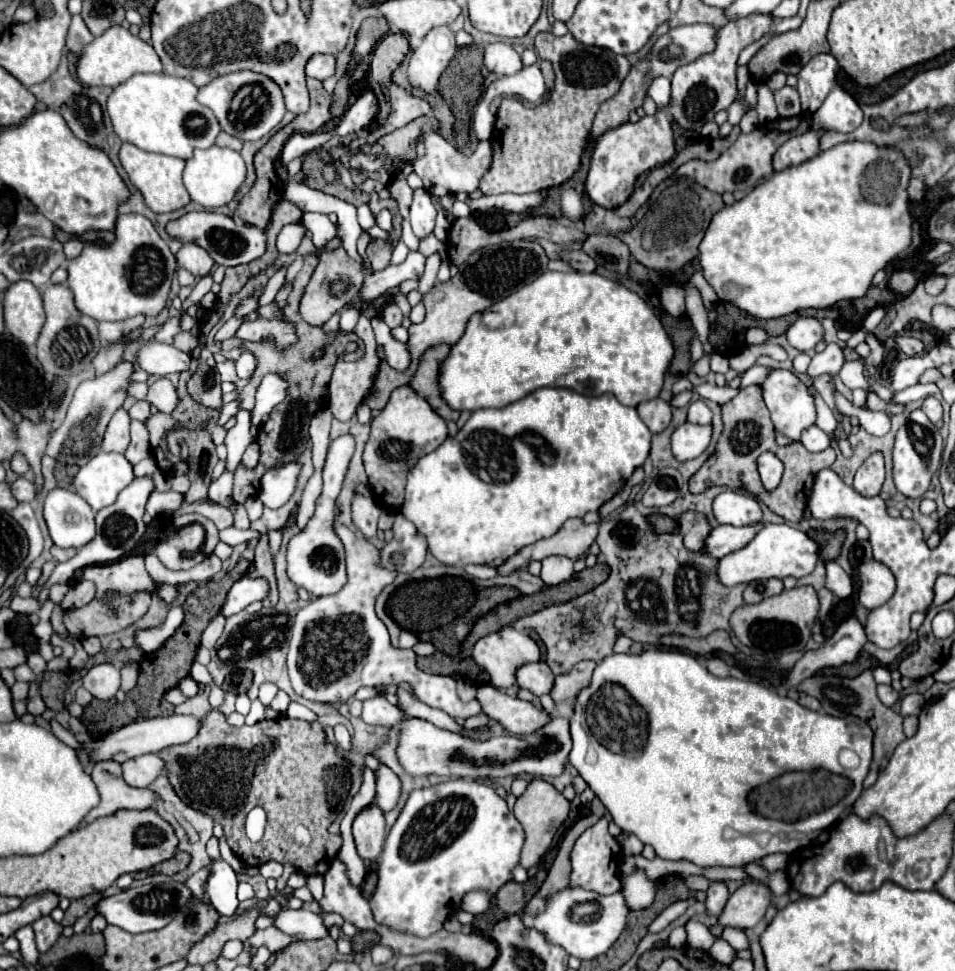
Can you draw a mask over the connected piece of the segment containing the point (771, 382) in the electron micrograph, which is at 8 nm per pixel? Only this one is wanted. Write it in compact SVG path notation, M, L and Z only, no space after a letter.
M773 370L761 388L775 430L799 440L801 432L815 424L815 402L795 372Z

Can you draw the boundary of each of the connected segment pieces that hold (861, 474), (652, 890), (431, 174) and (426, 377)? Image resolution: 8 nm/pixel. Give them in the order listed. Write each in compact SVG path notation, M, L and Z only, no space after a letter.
M879 452L871 454L863 466L857 470L855 480L853 480L853 488L861 494L861 496L877 496L881 492L885 480L885 468L883 468L883 456Z
M643 870L621 876L621 894L629 910L645 910L655 902L657 882L649 880Z
M437 132L425 134L423 136L423 144L425 144L425 154L413 160L413 170L419 174L419 178L423 180L423 188L427 192L431 192L433 196L441 198L445 194L459 194L459 192L467 192L471 194L477 186L481 176L489 170L489 160L493 156L493 150L489 148L489 142L479 142L477 150L471 156L461 154L459 150L455 150L443 136L439 136Z
M439 344L439 346L431 346L425 350L425 354L421 356L419 360L419 366L417 366L417 372L415 376L411 378L409 386L429 402L429 406L443 418L443 420L457 420L459 418L459 412L453 412L443 400L441 400L441 394L439 394L439 388L437 388L437 368L441 364L441 360L445 360L445 356L449 354L449 346L447 344Z

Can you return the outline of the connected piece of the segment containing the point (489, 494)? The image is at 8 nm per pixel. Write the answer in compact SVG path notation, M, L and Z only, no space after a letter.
M539 388L531 392L529 396L505 406L505 408L485 408L471 414L471 418L465 422L465 426L457 432L457 436L447 438L437 450L431 454L425 454L407 474L407 488L405 488L405 504L401 508L401 514L411 520L417 530L427 538L429 552L443 564L449 566L467 566L467 564L487 564L487 566L501 566L507 558L511 558L515 552L519 552L523 546L529 546L537 540L553 536L569 518L583 518L591 510L599 510L607 500L611 500L629 480L635 468L643 466L643 462L649 456L651 446L651 432L639 418L635 408L623 406L617 402L613 394L603 396L583 396L573 390L565 388Z

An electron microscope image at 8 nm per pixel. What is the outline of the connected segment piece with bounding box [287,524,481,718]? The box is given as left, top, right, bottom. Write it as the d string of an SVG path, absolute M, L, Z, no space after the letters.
M335 524L347 552L347 584L331 596L311 600L295 618L287 654L289 678L297 694L313 702L347 702L361 686L385 686L409 682L415 696L431 708L447 712L451 718L469 718L481 714L477 700L463 702L457 696L455 680L451 676L427 674L415 666L415 652L393 648L385 624L375 614L375 598L391 584L397 572L377 566L379 550L357 538L347 526Z

